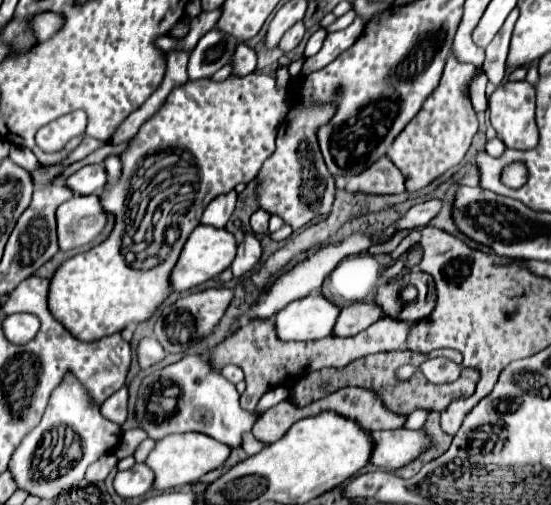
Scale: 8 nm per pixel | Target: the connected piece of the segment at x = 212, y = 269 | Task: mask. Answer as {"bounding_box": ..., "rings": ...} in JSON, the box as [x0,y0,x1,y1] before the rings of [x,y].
{"bounding_box":[171,224,237,292],"rings":[[[199,224],[187,238],[183,250],[181,250],[181,256],[171,272],[171,290],[173,292],[183,292],[183,290],[191,290],[207,280],[211,280],[213,276],[221,274],[227,266],[231,266],[233,258],[235,258],[235,252],[237,252],[237,244],[235,244],[235,238],[233,234],[229,234],[227,230],[219,230],[219,228],[213,228],[213,226],[203,226]]]}

